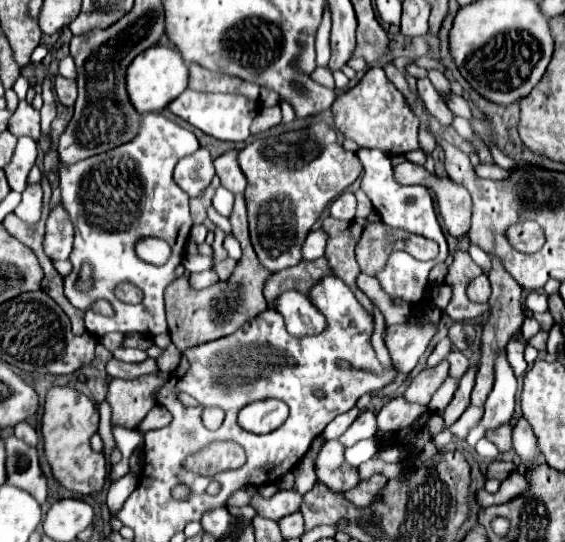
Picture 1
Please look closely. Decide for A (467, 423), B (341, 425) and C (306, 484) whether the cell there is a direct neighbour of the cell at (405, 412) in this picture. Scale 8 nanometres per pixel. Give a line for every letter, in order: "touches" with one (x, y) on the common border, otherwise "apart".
A: apart
B: apart
C: apart

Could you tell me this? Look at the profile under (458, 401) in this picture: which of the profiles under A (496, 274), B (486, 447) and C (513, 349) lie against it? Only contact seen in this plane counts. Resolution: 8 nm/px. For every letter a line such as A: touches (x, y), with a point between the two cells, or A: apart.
A: touches (473, 385)
B: apart
C: apart

